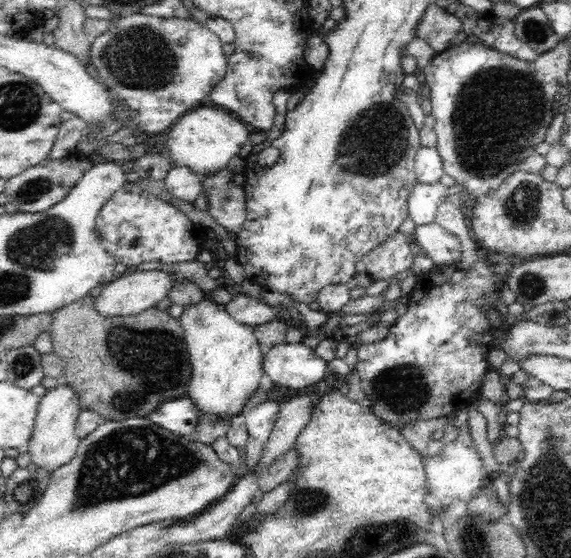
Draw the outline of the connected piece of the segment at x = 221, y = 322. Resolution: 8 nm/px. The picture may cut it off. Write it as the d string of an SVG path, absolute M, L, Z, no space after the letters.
M207 297L197 305L187 305L178 320L184 329L186 350L190 357L191 377L187 385L187 395L195 402L200 413L215 419L229 419L248 411L245 405L247 399L258 391L265 357L254 334L254 327L238 323L224 310L223 304L215 303Z

